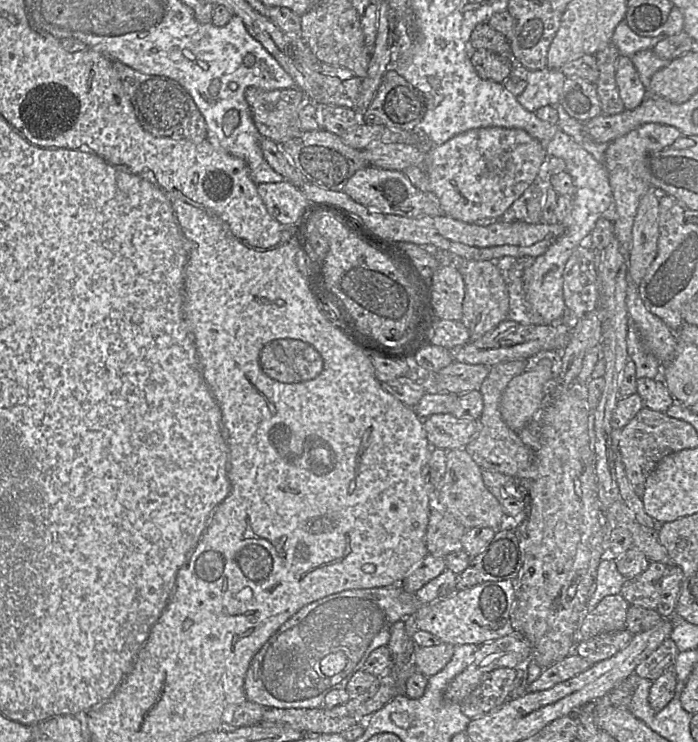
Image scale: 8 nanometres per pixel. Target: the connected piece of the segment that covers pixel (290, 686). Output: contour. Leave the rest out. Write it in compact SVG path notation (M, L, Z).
M397 585L344 590L302 607L281 625L253 657L245 676L247 701L274 708L321 707L330 691L346 688L353 674L362 670L373 650L387 646L392 625L415 614L422 605L415 593L406 592Z

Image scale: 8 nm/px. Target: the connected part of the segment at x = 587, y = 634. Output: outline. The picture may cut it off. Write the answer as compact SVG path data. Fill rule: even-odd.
M619 594L603 598L586 615L579 628L578 642L588 640L603 633L626 629L626 616L629 604Z

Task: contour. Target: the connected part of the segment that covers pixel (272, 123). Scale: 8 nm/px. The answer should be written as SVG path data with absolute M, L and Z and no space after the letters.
M249 87L245 91L253 121L259 133L277 143L298 136L302 130L299 112L309 102L298 87L262 90Z

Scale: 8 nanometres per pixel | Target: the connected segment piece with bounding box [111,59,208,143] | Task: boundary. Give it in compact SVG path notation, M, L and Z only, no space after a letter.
M118 60L111 61L144 130L157 137L184 139L194 143L208 138L205 119L185 89L166 76L144 74Z

